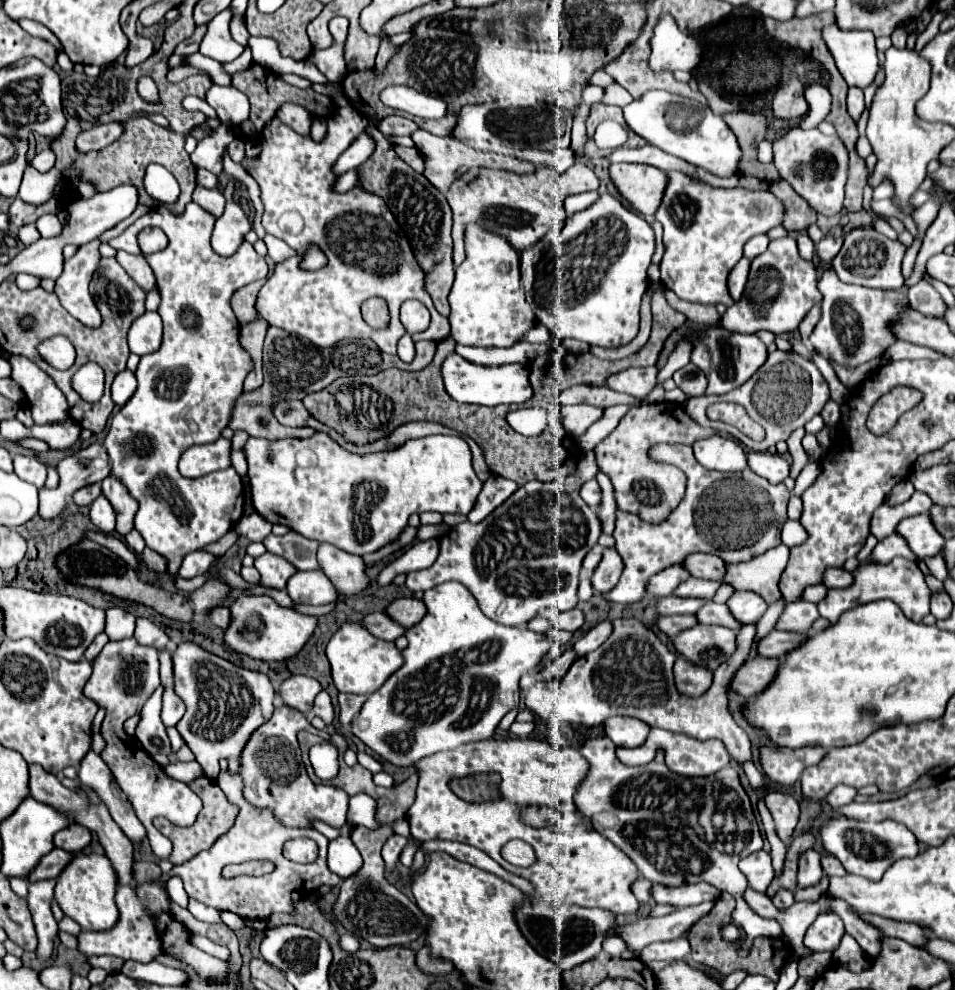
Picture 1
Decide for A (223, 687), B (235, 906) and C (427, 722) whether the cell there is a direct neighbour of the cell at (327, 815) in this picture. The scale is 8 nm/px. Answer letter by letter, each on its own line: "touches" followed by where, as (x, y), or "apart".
A: touches (256, 729)
B: touches (267, 806)
C: apart

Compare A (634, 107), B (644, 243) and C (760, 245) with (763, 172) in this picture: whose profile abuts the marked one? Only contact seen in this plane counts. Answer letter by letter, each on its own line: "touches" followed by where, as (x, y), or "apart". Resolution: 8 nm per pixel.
A: touches (736, 140)
B: apart
C: apart

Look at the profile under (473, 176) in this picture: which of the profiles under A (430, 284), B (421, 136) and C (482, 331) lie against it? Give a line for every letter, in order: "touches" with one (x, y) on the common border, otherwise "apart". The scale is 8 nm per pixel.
A: touches (451, 227)
B: touches (489, 167)
C: touches (487, 231)

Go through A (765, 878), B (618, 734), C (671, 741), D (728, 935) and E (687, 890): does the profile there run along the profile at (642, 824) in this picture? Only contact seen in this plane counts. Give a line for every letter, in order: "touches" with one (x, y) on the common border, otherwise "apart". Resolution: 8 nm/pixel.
A: touches (741, 870)
B: touches (610, 740)
C: touches (681, 774)
D: touches (740, 930)
E: touches (694, 883)

